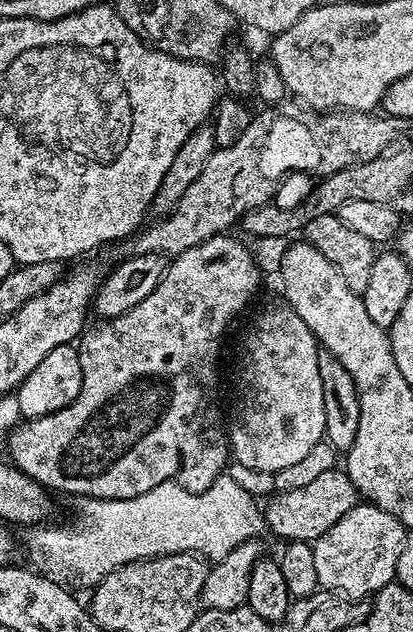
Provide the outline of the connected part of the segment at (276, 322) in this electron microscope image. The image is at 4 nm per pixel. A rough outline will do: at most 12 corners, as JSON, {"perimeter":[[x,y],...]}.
{"perimeter":[[288,306],[245,336],[227,435],[278,472],[325,440],[319,345]]}

